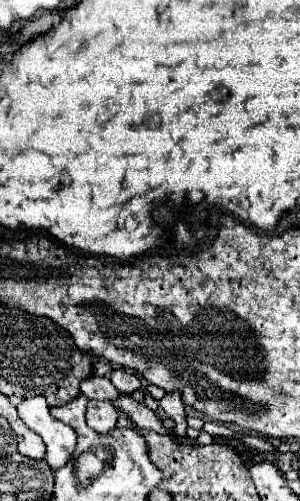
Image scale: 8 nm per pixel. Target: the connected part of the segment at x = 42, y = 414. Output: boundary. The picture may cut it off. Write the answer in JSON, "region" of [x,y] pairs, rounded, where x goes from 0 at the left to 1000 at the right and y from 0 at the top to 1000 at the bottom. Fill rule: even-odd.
{"region":[[[93,792],[60,808],[73,840],[120,860],[153,888],[153,924],[173,940],[193,940],[247,904],[253,860],[233,848],[180,836],[147,792]]]}

